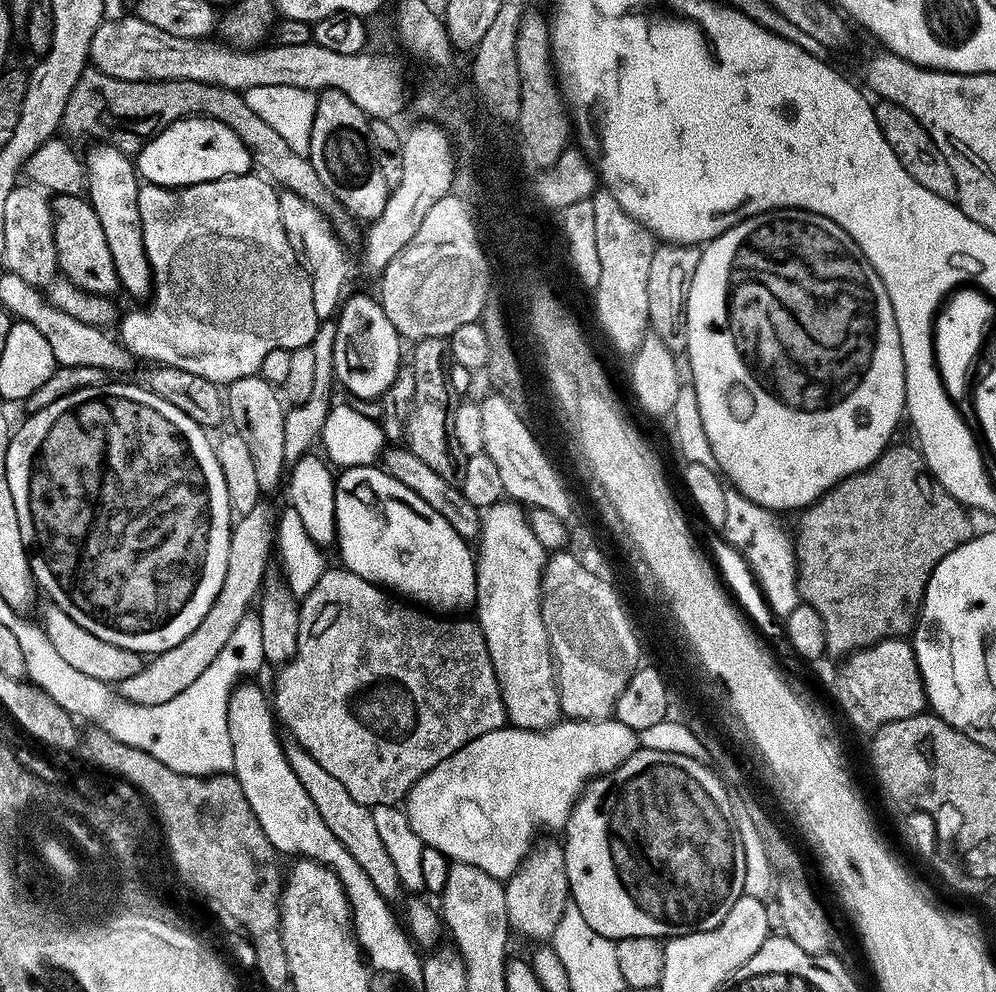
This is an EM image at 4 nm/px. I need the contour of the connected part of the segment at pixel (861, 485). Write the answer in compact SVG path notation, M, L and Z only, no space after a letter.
M896 442L885 448L884 453L869 468L864 469L863 472L855 472L845 480L838 481L816 503L808 505L799 513L800 529L794 532L798 596L803 603L808 604L814 610L818 610L818 618L822 618L824 623L824 646L829 657L832 655L847 658L853 652L857 652L858 649L868 648L879 640L907 637L915 629L916 621L920 615L920 601L924 598L924 591L928 585L930 574L938 566L938 562L942 562L942 558L946 558L946 554L958 550L958 546L962 546L967 540L971 540L974 535L972 520L968 517L971 516L969 509L965 508L963 504L959 504L949 492L945 492L943 488L937 485L936 481L932 479L932 473L928 471L919 447L909 444Z

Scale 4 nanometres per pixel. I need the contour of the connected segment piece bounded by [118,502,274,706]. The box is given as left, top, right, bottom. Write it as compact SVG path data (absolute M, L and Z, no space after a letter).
M259 502L232 525L230 554L226 558L226 578L206 618L202 618L199 626L182 642L178 642L178 646L155 653L145 663L144 669L134 674L134 678L126 678L121 682L118 686L119 695L131 704L158 706L162 702L170 702L170 698L182 694L186 686L191 686L206 671L206 666L210 666L210 662L222 654L222 646L226 646L230 634L234 634L234 626L242 622L242 618L261 595L264 576L270 570L268 559L271 556L274 556L274 514L272 518L271 510L264 502Z

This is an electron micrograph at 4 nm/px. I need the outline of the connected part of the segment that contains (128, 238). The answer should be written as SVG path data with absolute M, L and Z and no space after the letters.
M109 142L93 143L88 154L84 154L82 163L86 169L86 198L92 203L94 214L98 214L98 222L102 222L102 231L106 233L106 243L110 245L110 258L114 258L114 270L120 279L120 288L132 296L147 297L152 290L152 267L144 249L142 238L142 222L138 214L138 194L142 183L131 155Z

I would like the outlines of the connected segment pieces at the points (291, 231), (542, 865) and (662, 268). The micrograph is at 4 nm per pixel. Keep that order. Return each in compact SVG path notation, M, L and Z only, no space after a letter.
M287 190L281 191L280 209L282 224L290 238L292 248L310 278L314 294L314 314L318 314L321 322L331 321L342 304L342 297L345 295L344 283L348 280L348 260L344 257L345 245L341 243L328 217L298 194Z
M552 840L539 844L529 851L520 864L520 869L504 884L504 890L511 931L516 936L529 936L532 940L544 942L554 934L566 906L570 903L570 893L563 847Z
M661 243L650 258L650 275L646 278L646 302L651 331L672 351L680 354L688 347L686 306L690 294L690 282L694 282L694 270L698 270L701 249L691 244Z

